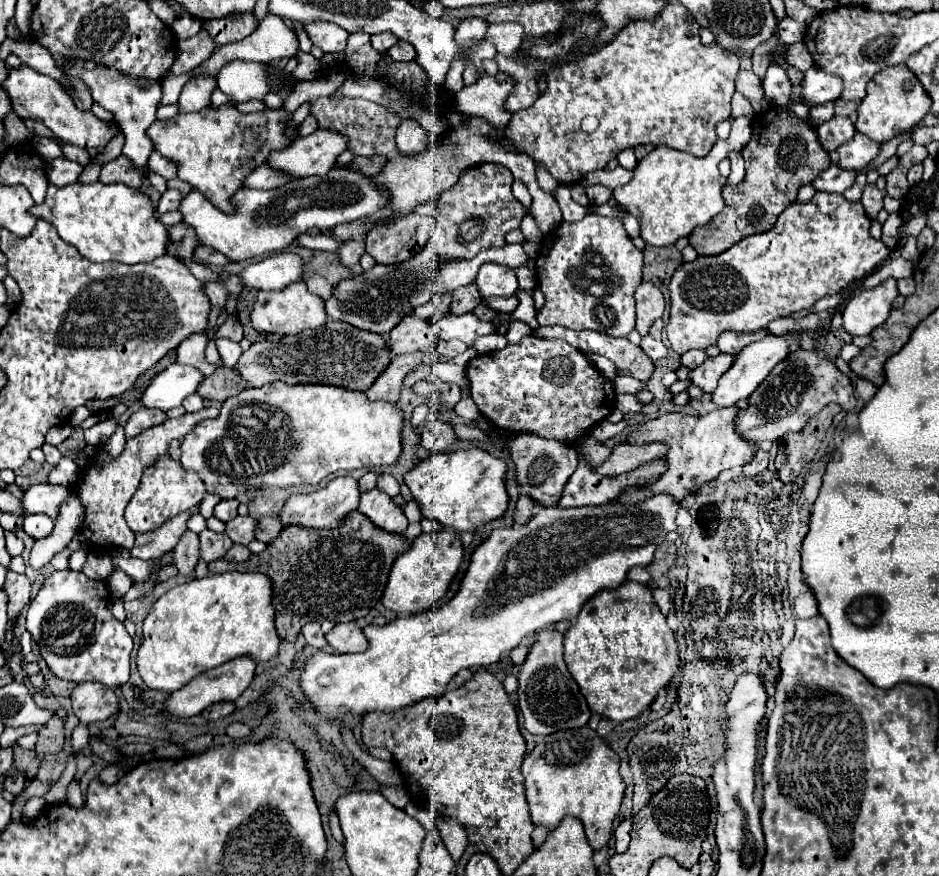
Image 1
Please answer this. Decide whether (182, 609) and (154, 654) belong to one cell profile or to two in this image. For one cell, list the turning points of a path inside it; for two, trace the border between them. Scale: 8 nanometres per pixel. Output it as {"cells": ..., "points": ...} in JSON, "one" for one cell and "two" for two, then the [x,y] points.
{"cells":"one","points":[[178,651]]}

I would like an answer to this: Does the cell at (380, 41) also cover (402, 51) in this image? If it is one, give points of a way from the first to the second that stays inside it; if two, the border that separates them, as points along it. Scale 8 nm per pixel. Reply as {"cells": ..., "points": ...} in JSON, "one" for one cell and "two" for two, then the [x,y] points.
{"cells":"two","points":[[387,54],[388,49],[391,49],[399,40]]}

